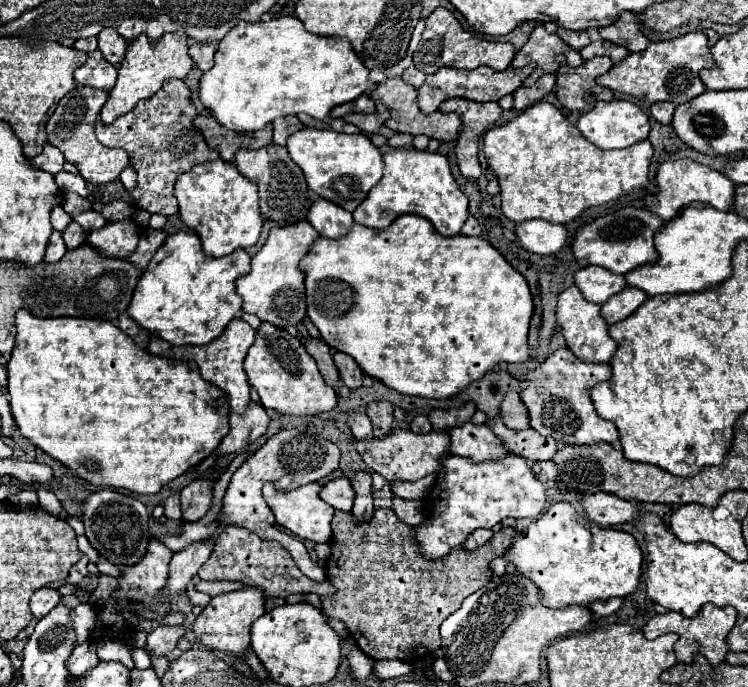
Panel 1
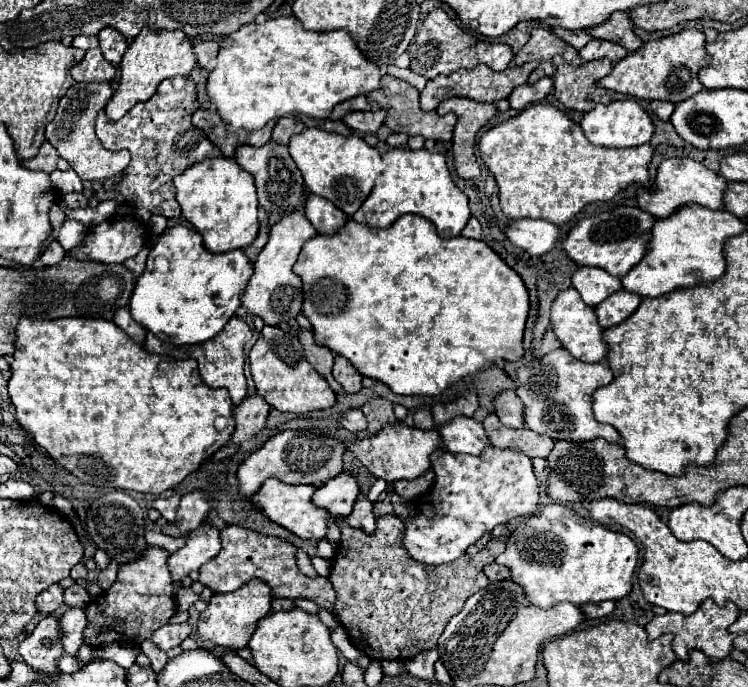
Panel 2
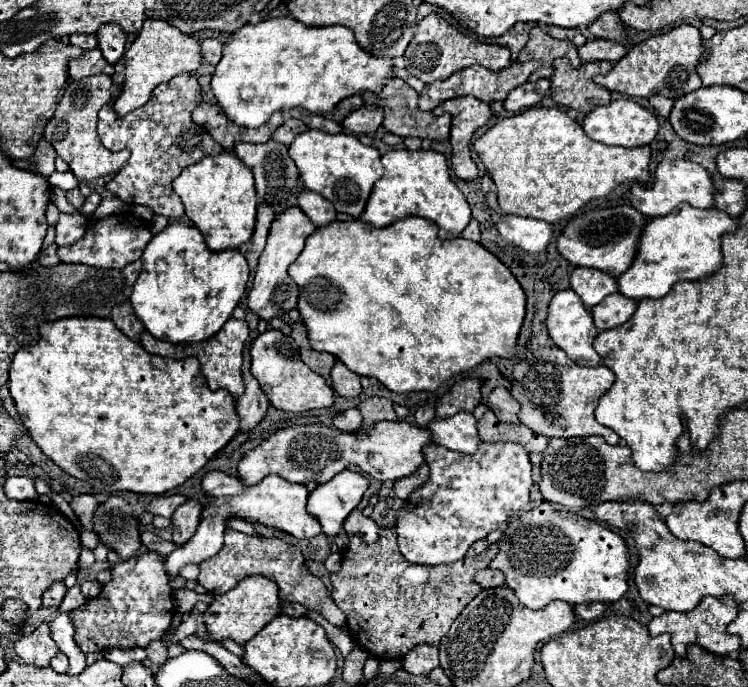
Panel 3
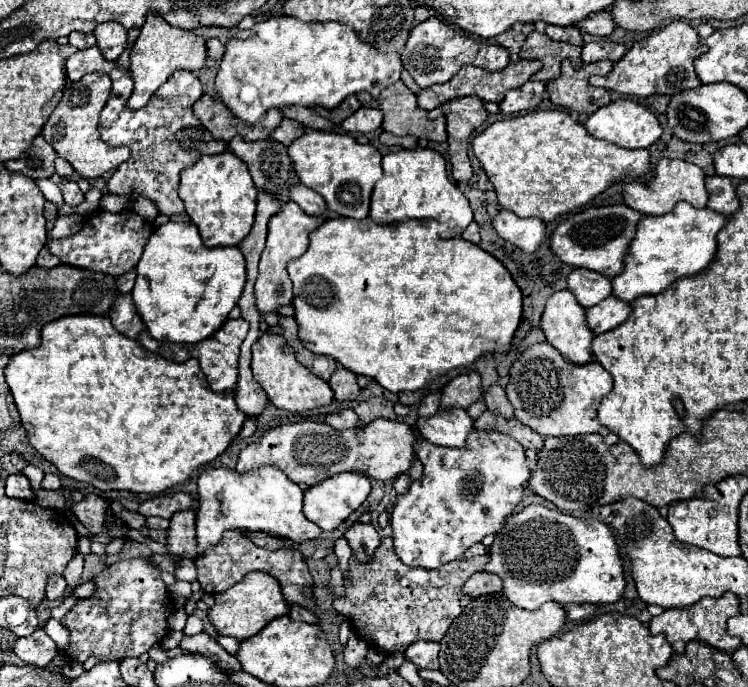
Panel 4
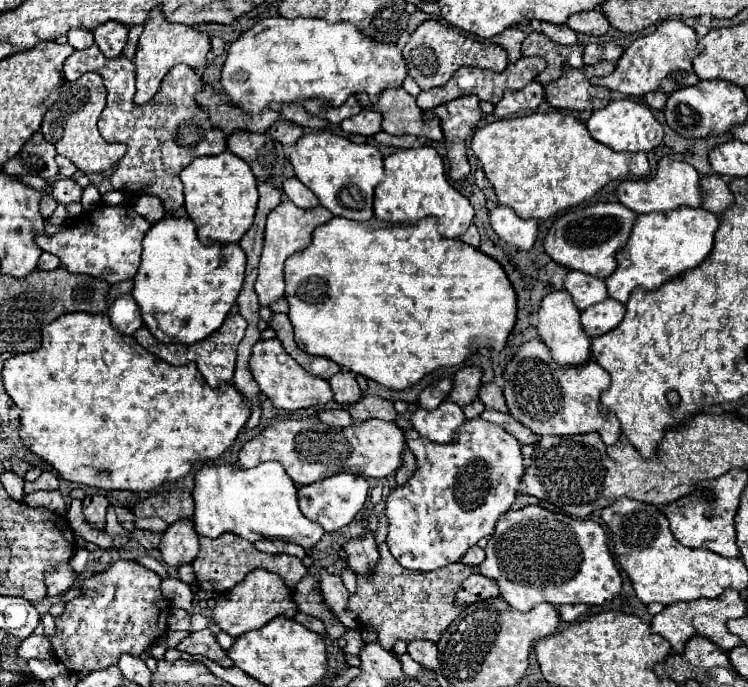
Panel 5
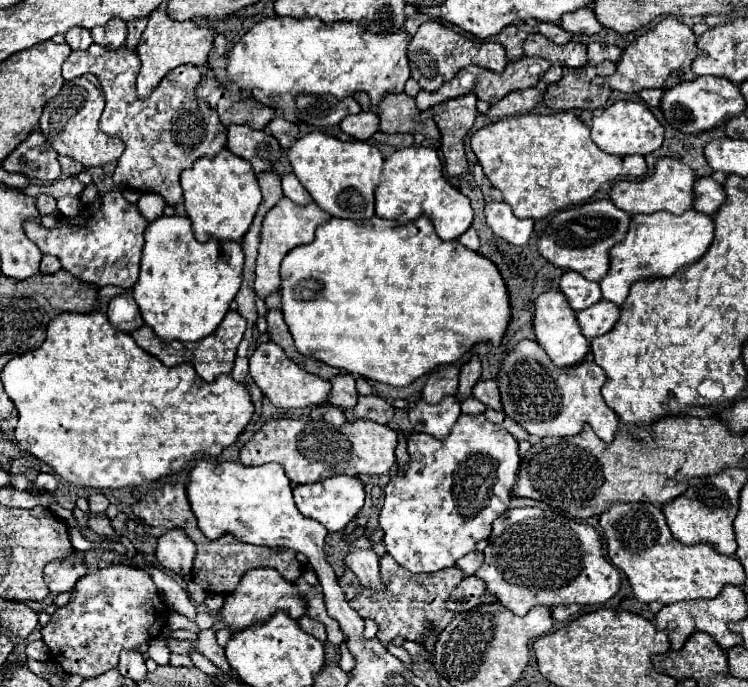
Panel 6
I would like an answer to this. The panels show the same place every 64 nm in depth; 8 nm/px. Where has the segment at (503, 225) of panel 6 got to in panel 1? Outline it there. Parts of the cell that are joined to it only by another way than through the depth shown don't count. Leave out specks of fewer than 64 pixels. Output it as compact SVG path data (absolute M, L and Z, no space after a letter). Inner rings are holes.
M526 220L524 224L518 224L516 236L526 250L542 256L560 252L570 240L566 226L546 220Z

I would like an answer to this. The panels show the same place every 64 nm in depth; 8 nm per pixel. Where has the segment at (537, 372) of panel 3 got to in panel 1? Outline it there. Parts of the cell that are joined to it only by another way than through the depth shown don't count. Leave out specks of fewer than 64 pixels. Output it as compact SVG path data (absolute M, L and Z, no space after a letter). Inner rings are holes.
M568 348L556 350L536 366L536 370L526 378L524 390L520 392L522 402L530 414L530 426L544 436L550 434L558 444L616 442L616 426L610 420L602 420L590 400L590 390L610 376L608 364L586 364L578 360Z

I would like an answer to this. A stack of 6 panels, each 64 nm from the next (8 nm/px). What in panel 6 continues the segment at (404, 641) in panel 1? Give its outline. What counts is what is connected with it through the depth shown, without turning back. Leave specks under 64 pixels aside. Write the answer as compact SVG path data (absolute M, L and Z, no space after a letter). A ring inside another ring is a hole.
M386 552L380 558L380 578L384 590L376 592L372 588L362 588L362 592L350 600L350 608L364 620L374 620L378 624L378 640L388 646L396 636L402 636L404 640L420 640L429 626L438 636L448 625L448 620L454 618L454 612L446 608L446 602L456 584L464 578L464 572L460 572L458 566L452 566L438 574L412 574Z

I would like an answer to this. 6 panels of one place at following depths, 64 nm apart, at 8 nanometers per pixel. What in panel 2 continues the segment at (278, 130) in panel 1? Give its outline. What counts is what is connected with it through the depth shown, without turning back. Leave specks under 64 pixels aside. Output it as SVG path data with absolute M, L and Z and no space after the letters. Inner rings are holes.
M286 116L286 118L280 118L276 120L276 126L274 126L274 132L272 132L272 140L278 142L278 144L288 144L290 136L298 134L304 130L304 124L294 118L294 116Z

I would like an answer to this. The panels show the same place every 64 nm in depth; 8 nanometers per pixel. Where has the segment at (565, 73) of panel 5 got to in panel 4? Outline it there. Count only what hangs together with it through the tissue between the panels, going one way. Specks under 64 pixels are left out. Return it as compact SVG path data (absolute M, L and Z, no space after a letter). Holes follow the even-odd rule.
M566 58L562 62L562 74L546 84L548 98L552 104L560 108L592 114L594 110L610 102L610 92L592 86L588 78L592 74L608 74L610 70L612 70L612 62L594 62L574 68Z

